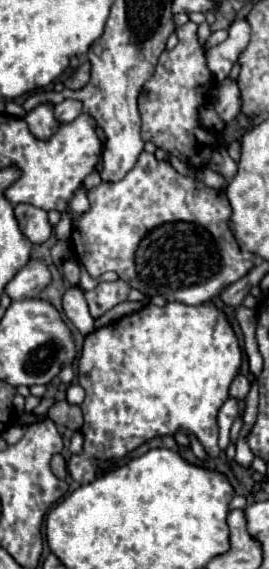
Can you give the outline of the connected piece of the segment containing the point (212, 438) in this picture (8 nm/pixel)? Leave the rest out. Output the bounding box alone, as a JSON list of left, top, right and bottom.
[68,302,242,484]

